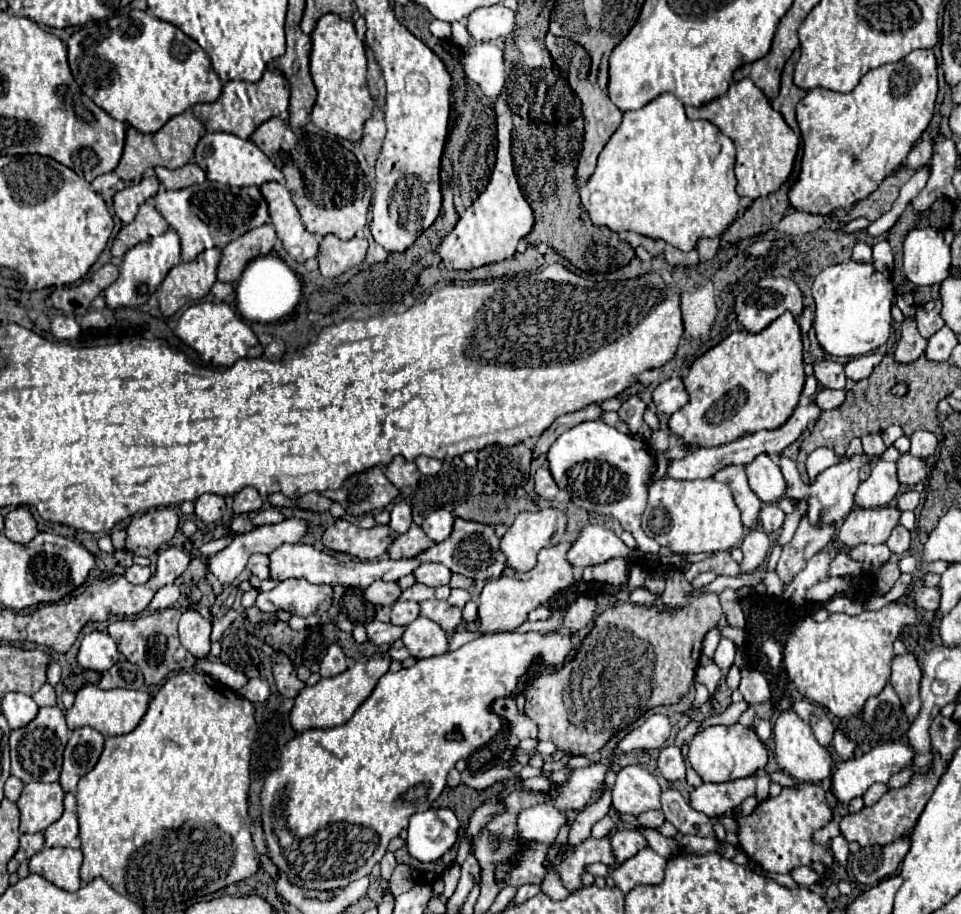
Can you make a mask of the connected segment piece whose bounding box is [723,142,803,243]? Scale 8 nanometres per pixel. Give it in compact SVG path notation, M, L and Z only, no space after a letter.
M800 146L795 158L793 171L783 184L783 187L767 197L759 197L753 201L753 205L743 213L743 217L735 219L729 227L729 231L723 235L723 243L735 243L741 241L745 237L757 235L757 233L765 233L771 229L771 225L779 223L785 209L789 207L789 199L787 199L787 189L795 183L801 168L801 157L803 156L803 146Z

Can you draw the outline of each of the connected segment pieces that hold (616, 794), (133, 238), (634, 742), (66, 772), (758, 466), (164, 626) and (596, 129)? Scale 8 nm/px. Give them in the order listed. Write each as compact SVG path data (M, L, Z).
M639 763L627 765L617 773L613 787L613 807L619 813L639 815L643 811L659 809L659 783L657 779Z
M143 203L139 207L139 213L137 213L135 221L125 225L119 231L119 235L117 235L117 239L115 239L113 247L111 247L111 253L115 257L121 257L131 247L135 247L137 243L147 241L151 237L157 237L157 235L165 233L167 229L169 229L169 223L161 217L161 213L151 203Z
M649 715L645 723L637 729L633 729L629 735L625 735L617 747L613 749L613 757L623 757L627 753L635 751L653 751L661 749L671 733L671 723L667 715Z
M79 727L71 733L63 753L63 769L59 779L63 791L75 793L77 781L87 775L99 761L103 753L103 743L105 737L91 727Z
M757 455L745 467L745 473L749 477L749 487L763 503L775 503L787 491L783 473L775 459L771 459L769 455Z
M161 609L155 611L153 615L143 613L141 617L135 619L123 619L123 621L115 621L109 625L109 635L115 639L119 651L135 665L139 665L139 669L145 675L145 683L147 685L161 685L163 679L171 673L171 671L189 671L195 665L195 657L183 649L179 637L177 637L177 623L181 617L183 609Z
M547 33L547 37L545 37L545 45L547 45L547 49L551 49L551 55L563 55L563 57L567 59L567 65L569 65L569 67L567 67L567 81L569 81L571 89L577 93L577 97L579 97L581 103L583 103L585 139L583 139L583 151L581 151L581 157L579 157L577 177L575 177L577 187L583 187L583 185L589 181L589 177L593 175L593 171L595 171L599 151L601 151L603 145L609 141L609 137L617 131L623 113L611 103L607 91L599 89L597 75L591 74L590 56L581 45L577 45L577 43L571 41L571 39L565 39L565 37L555 37L555 35L551 35L551 33Z

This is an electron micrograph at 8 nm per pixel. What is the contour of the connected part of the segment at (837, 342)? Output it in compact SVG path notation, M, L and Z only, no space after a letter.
M847 261L823 269L813 281L813 329L825 353L833 357L859 357L881 347L891 335L893 295L891 277L875 271L873 265Z

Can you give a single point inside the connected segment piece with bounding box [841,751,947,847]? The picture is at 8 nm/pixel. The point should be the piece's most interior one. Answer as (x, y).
(894, 816)

